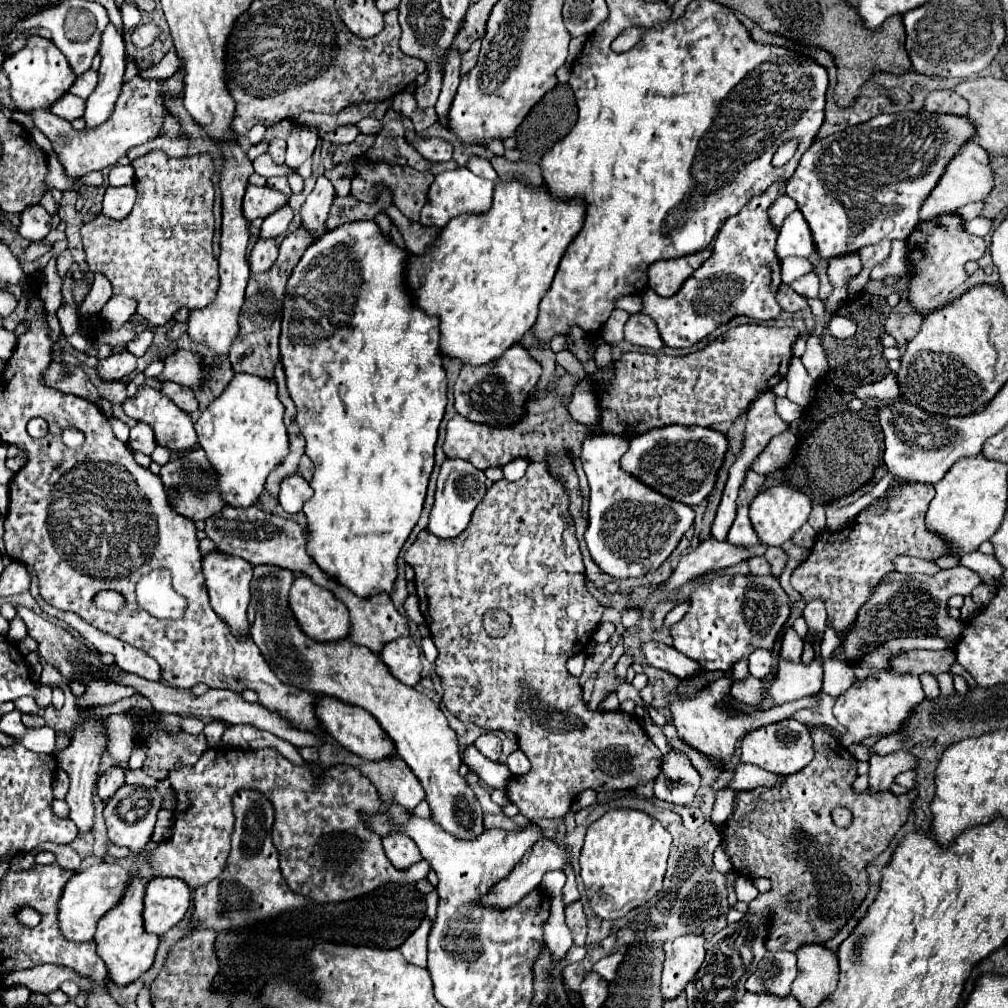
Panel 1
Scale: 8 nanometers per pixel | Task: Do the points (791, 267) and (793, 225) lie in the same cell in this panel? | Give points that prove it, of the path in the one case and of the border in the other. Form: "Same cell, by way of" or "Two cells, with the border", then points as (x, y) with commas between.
Two cells, with the border (781, 259), (789, 258), (792, 256), (809, 259)

